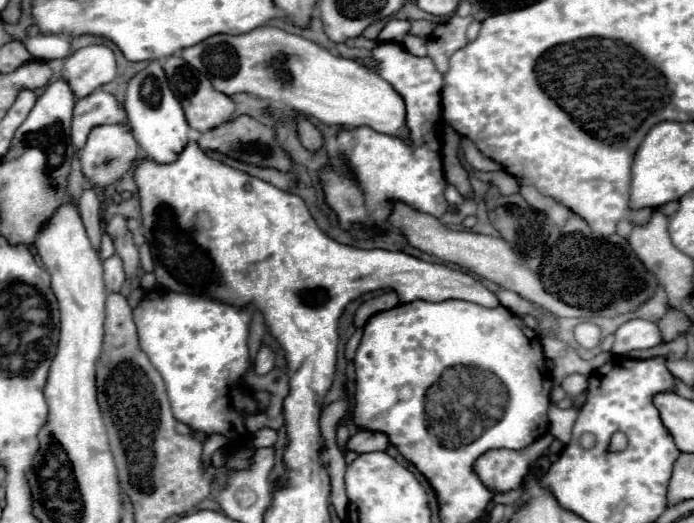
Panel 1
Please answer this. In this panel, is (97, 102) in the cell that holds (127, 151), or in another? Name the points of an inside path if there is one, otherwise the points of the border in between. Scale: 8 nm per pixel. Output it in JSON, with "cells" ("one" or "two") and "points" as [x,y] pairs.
{"cells":"two","points":[[77,152],[82,151],[87,143],[87,136],[89,136],[91,128],[102,126],[103,124],[127,126]]}

